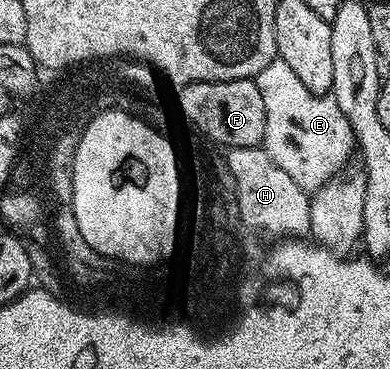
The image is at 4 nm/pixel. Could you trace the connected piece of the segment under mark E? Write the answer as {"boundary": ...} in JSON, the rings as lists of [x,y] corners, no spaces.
{"boundary":[[[280,59],[270,61],[258,72],[256,80],[260,87],[260,95],[264,98],[264,115],[266,116],[262,145],[266,154],[276,163],[276,167],[288,171],[288,175],[296,179],[301,189],[307,191],[318,190],[326,182],[335,180],[337,173],[334,172],[345,163],[350,147],[352,149],[356,142],[344,111],[340,111],[333,96],[313,93],[308,87],[304,87],[304,83],[296,79],[296,73],[288,67],[288,63]]]}

